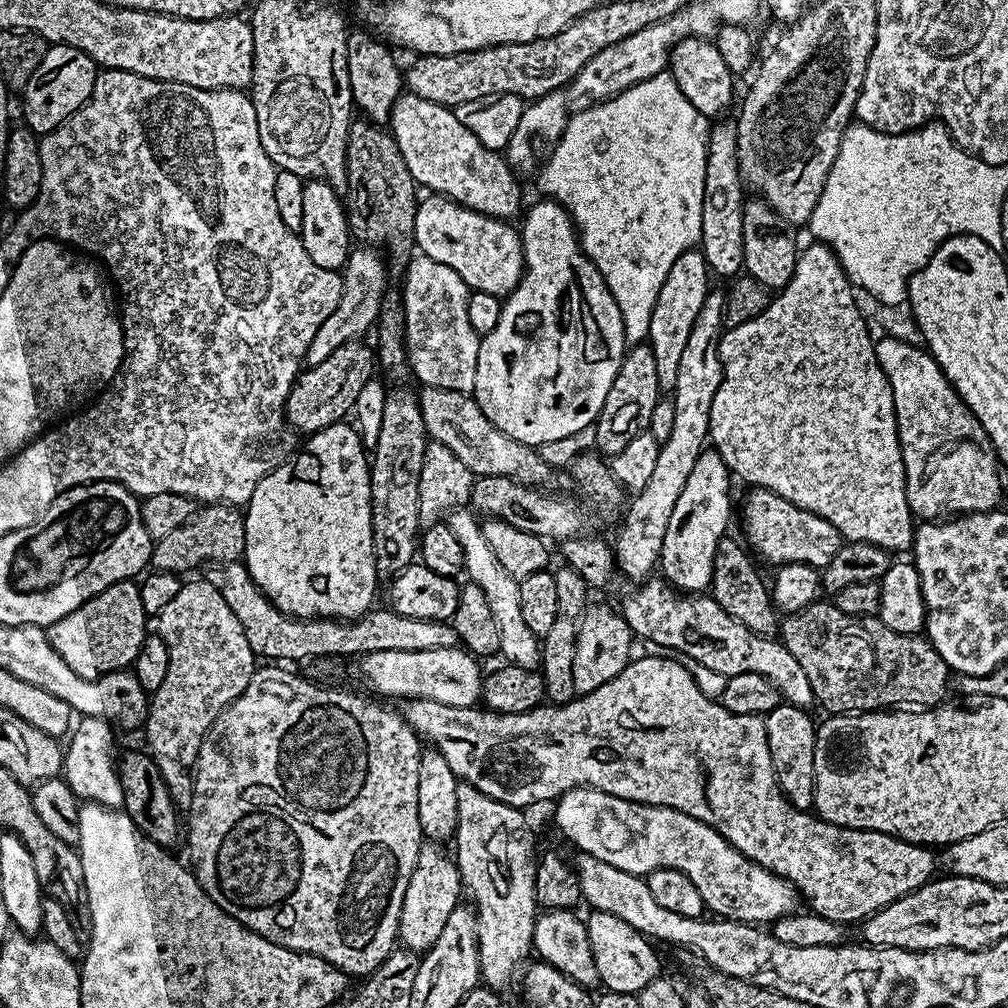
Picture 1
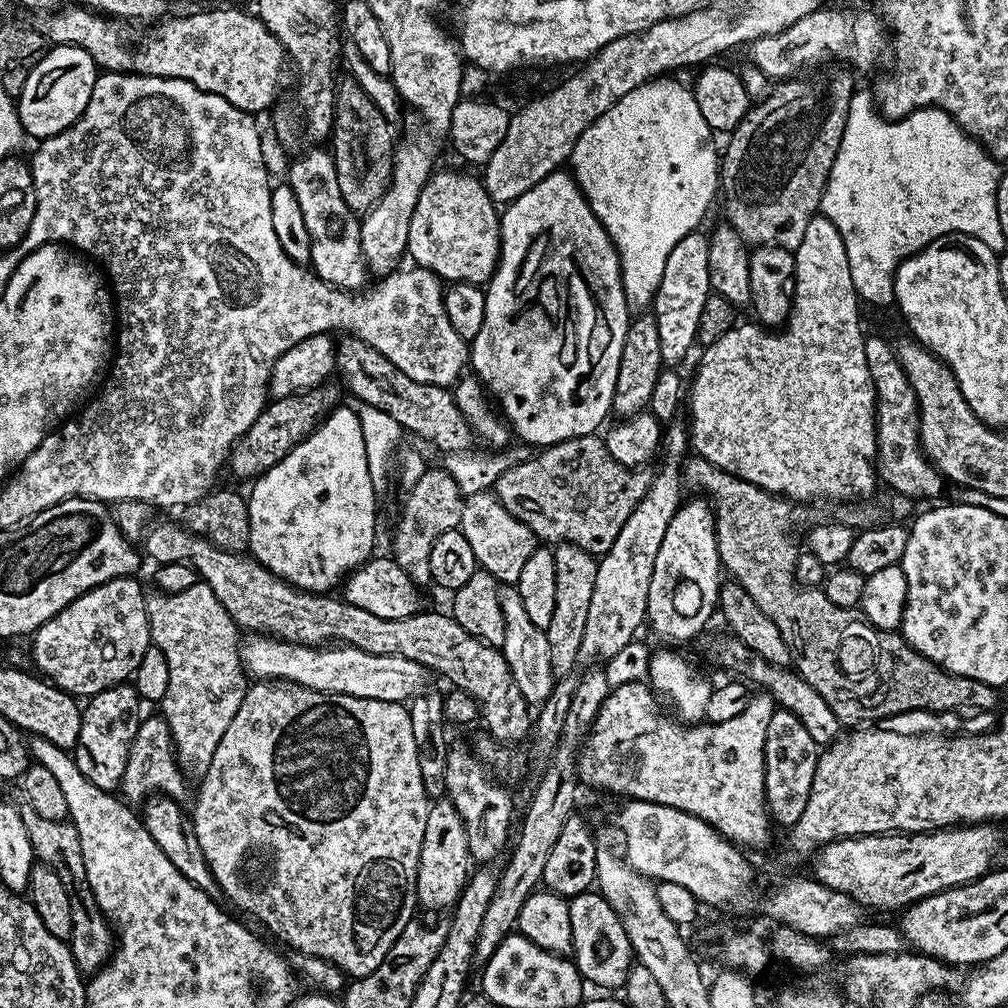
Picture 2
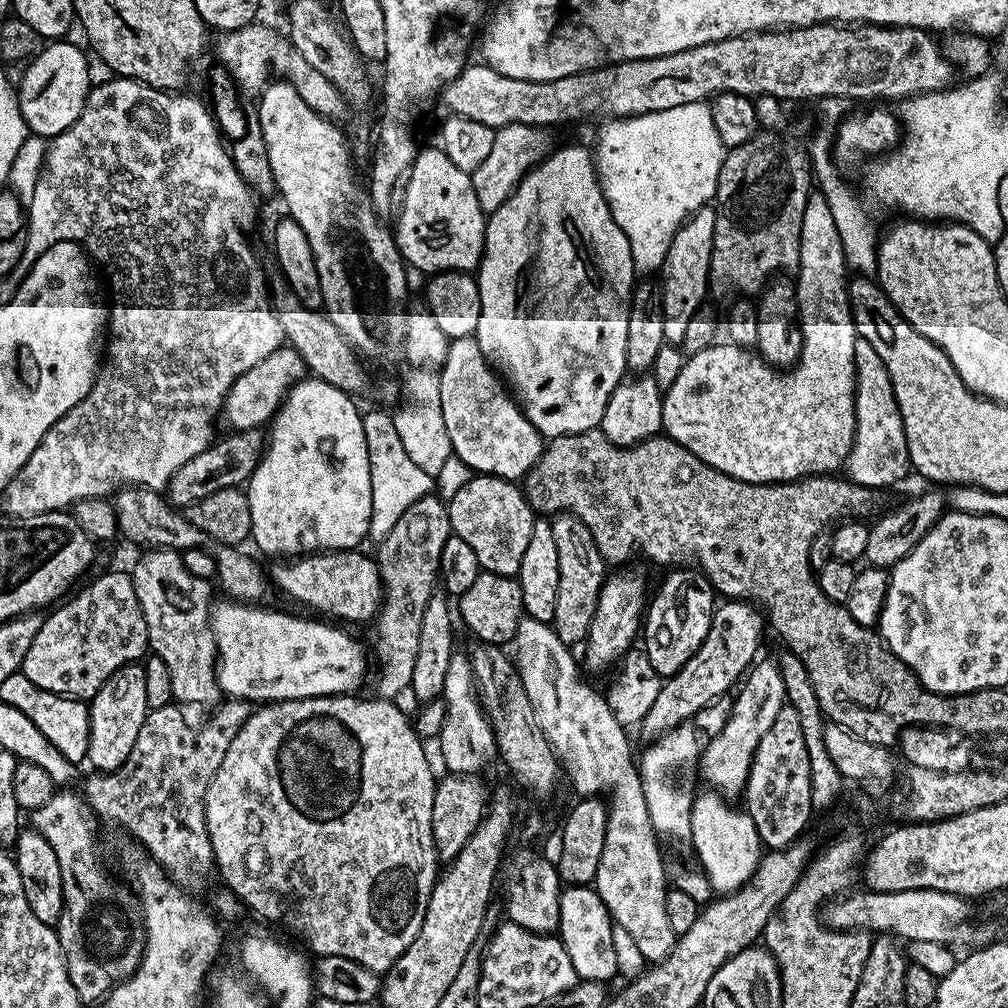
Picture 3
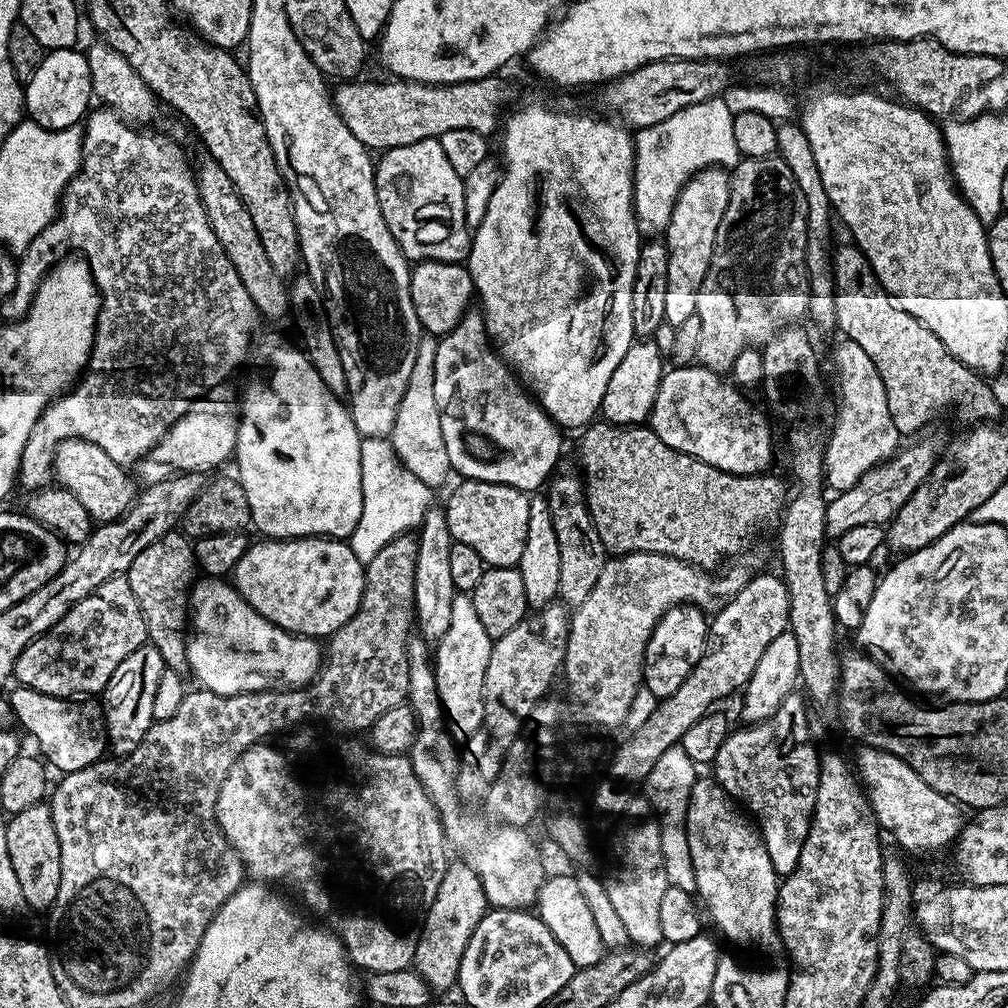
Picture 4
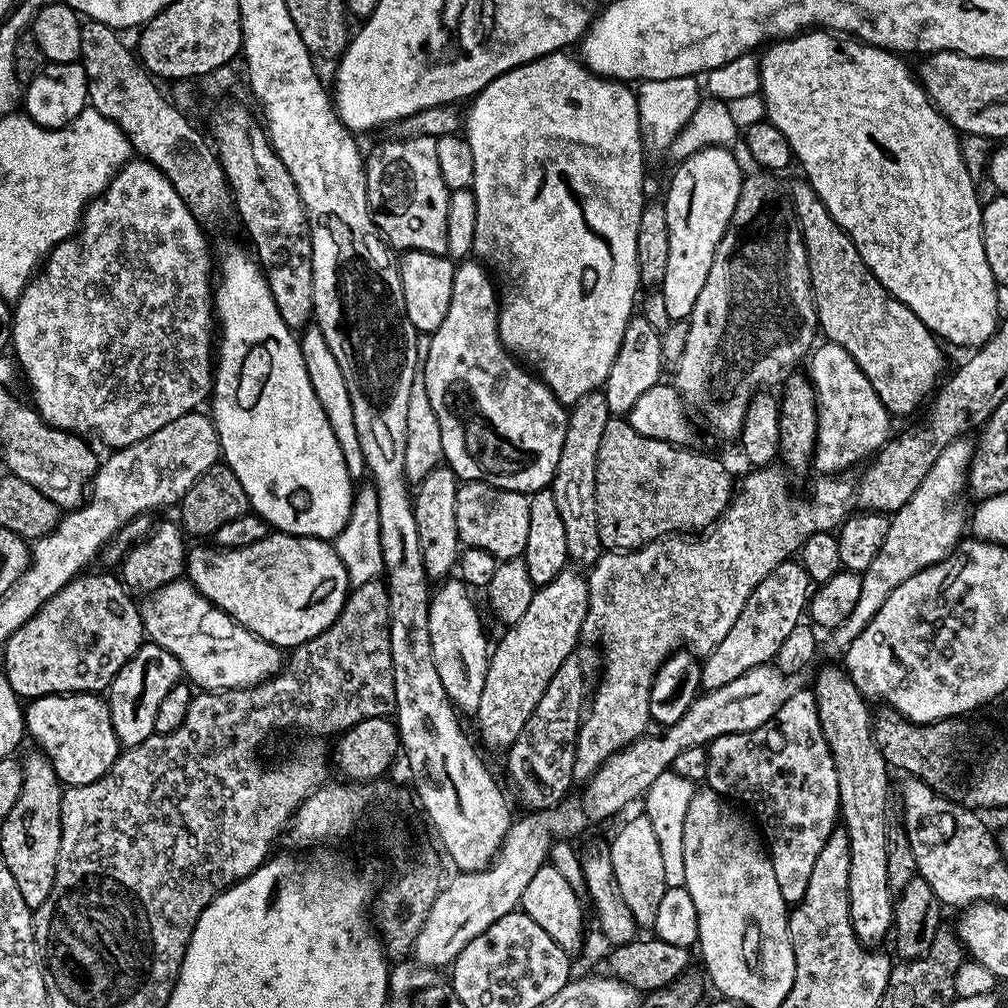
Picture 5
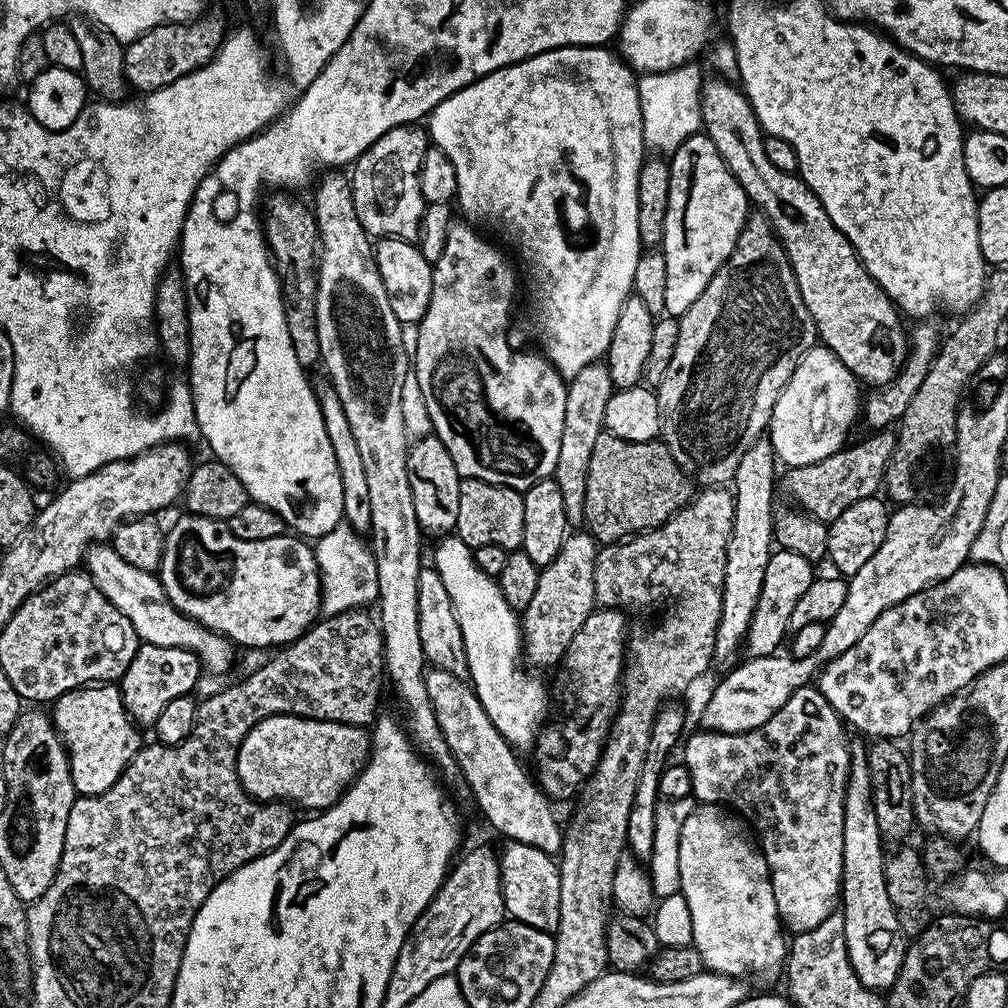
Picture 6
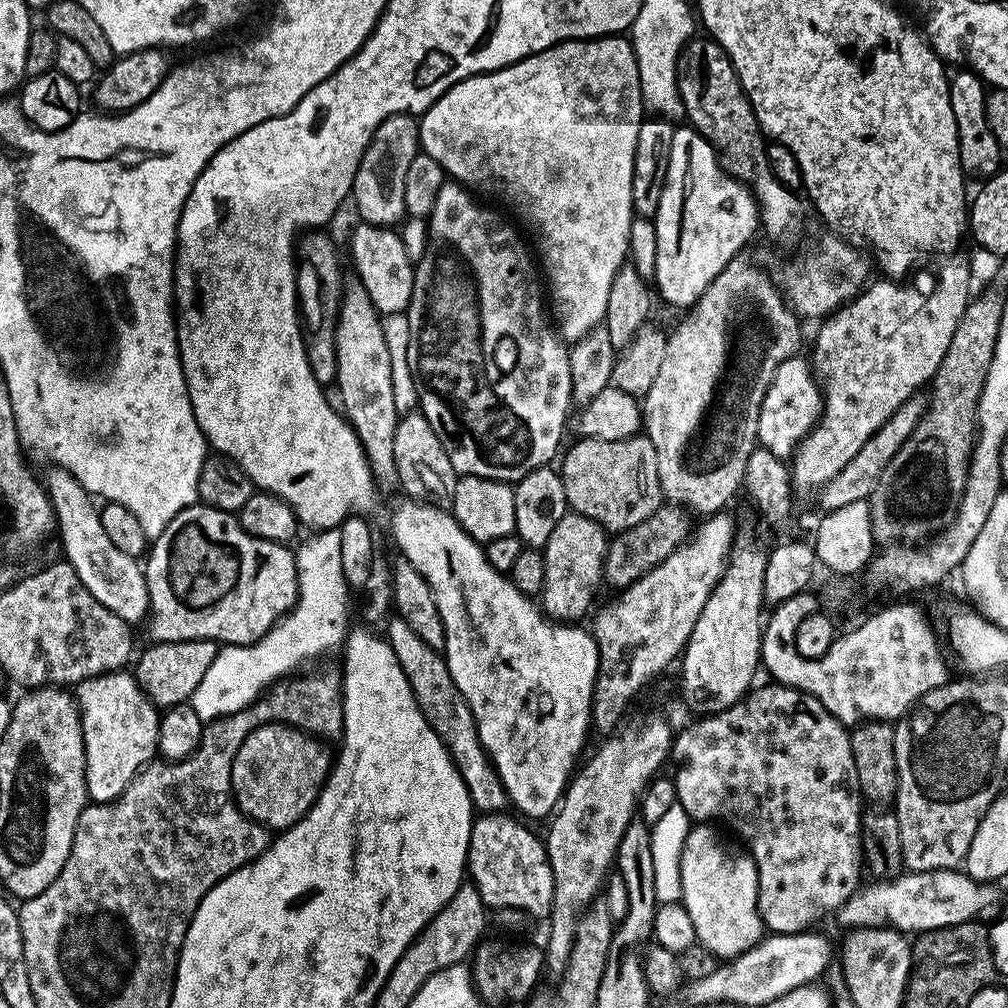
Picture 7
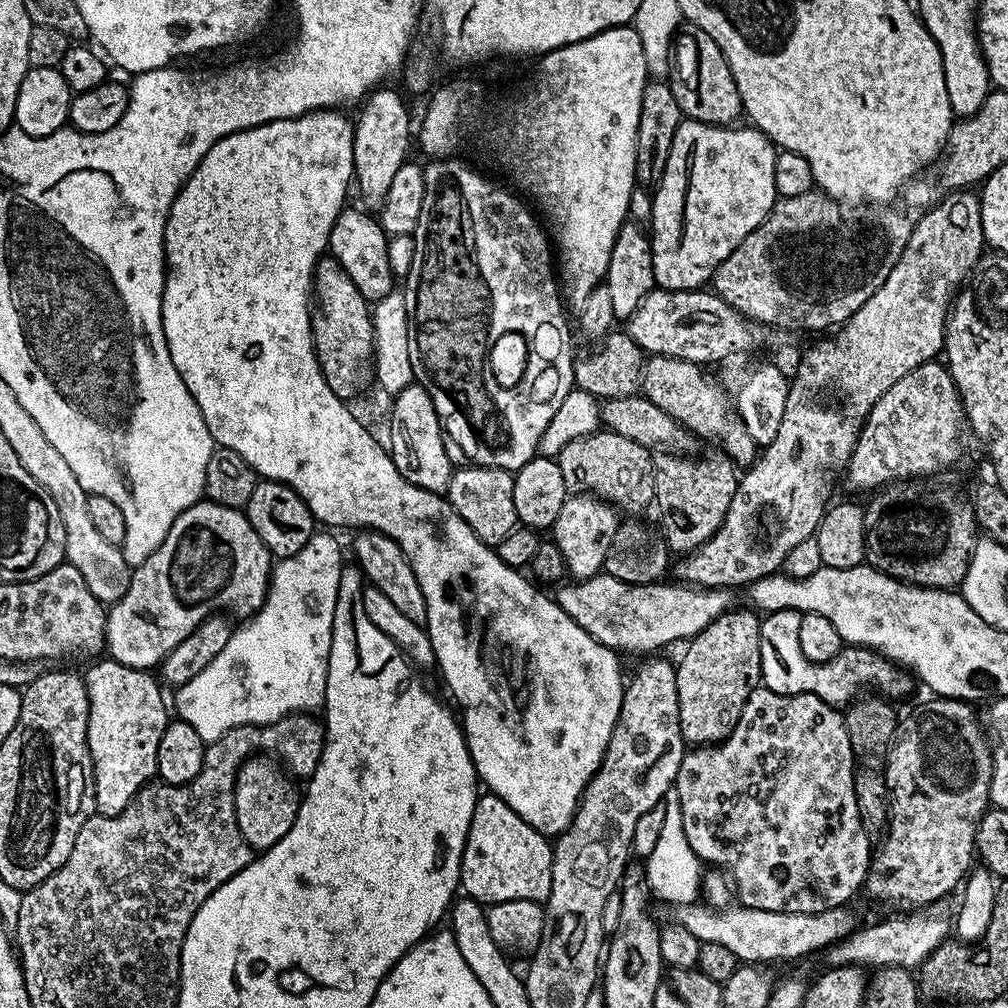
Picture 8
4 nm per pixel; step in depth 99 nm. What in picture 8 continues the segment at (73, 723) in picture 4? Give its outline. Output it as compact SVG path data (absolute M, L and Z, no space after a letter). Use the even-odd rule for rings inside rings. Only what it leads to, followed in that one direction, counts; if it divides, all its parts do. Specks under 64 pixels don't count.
M100 658L89 664L92 665L83 677L88 687L88 749L94 770L96 812L101 816L113 816L122 814L141 788L156 776L158 742L162 742L162 734L170 723L170 708L164 705L164 696L151 671L131 668L111 658Z

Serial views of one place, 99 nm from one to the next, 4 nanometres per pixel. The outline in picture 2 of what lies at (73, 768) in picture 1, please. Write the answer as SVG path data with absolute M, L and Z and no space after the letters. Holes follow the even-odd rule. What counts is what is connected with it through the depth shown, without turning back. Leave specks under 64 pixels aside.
M131 683L116 684L96 696L87 697L80 714L78 742L74 749L76 765L94 786L115 793L126 770L130 746L140 729L142 701Z

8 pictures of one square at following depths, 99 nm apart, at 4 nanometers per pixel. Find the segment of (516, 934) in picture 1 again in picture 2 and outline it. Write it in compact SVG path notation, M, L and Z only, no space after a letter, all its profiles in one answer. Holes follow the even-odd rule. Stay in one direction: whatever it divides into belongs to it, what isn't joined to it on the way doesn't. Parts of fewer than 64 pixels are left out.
M449 747L444 791L466 826L468 851L473 861L484 862L489 858L499 857L499 852L504 847L504 851L509 847L510 833L513 831L512 806L514 807L514 800L511 795L508 797L508 792L504 788L507 787L497 783L491 771L484 767L480 757L471 747Z

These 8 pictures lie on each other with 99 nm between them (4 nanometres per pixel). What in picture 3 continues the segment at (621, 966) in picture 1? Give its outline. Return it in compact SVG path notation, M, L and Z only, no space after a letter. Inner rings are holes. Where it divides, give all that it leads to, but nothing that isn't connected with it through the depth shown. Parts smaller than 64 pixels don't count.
M568 886L560 893L560 926L558 935L574 962L580 980L608 982L617 975L618 954L614 952L614 921L602 898L592 886Z

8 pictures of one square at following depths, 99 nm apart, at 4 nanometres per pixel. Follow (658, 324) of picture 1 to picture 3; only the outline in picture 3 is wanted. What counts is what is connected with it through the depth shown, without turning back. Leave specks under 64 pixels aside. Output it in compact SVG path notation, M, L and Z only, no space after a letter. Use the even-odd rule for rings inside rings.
M705 206L692 213L689 220L680 225L677 232L673 232L670 250L664 259L662 277L662 306L666 318L666 330L664 339L667 343L679 346L682 337L686 334L686 326L690 318L694 318L700 311L700 303L704 295L710 292L708 271L712 261L712 247L714 246L714 222L716 221L716 209Z

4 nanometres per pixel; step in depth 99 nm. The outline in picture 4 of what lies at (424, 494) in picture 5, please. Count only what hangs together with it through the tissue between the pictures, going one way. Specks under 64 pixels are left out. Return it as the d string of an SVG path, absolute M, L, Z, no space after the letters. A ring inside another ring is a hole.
M440 506L429 508L418 529L418 554L414 578L415 621L418 623L418 634L429 646L439 643L445 636L446 630L450 628L454 598L458 595L454 586L454 577L450 574L450 546L453 542L444 508Z

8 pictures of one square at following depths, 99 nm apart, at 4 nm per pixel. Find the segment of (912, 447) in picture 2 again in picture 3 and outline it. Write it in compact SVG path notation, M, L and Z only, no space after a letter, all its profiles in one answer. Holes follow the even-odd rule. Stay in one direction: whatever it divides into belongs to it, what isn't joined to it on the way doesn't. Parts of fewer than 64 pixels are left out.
M857 339L854 342L854 366L856 367L856 437L846 465L847 479L854 484L887 489L904 475L909 475L910 465L906 450L906 434L902 426L902 414L894 398L894 386L882 358L874 354L870 342Z

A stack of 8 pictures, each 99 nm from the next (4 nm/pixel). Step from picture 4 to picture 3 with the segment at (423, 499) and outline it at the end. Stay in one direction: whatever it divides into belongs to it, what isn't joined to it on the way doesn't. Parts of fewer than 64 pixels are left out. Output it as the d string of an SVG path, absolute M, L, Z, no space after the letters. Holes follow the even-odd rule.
M365 411L363 418L372 487L372 513L368 536L374 538L373 541L379 542L386 538L386 534L390 534L390 530L394 530L398 518L402 518L402 514L406 514L406 510L410 510L414 502L418 502L420 498L433 491L434 478L407 456L389 413Z

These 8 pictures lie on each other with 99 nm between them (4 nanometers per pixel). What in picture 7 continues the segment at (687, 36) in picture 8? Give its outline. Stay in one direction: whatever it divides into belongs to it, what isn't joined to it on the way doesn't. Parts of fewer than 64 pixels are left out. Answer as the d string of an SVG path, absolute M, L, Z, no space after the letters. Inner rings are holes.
M703 39L689 40L680 53L677 86L684 116L691 127L712 143L725 172L750 186L756 198L758 224L762 232L780 244L790 244L799 238L804 228L804 208L796 197L797 193L782 186L770 170L766 137L730 58L715 40Z

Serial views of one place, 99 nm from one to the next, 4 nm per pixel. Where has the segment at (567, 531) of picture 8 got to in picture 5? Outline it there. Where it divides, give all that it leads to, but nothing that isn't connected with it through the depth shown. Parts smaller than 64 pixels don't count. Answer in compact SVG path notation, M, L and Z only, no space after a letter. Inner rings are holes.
M566 570L554 578L554 582L539 585L530 598L530 606L526 614L518 618L518 622L507 625L503 629L504 637L495 641L488 658L486 670L486 686L482 686L482 702L478 702L478 710L474 713L476 728L480 731L480 740L488 748L507 750L522 734L522 726L526 726L526 718L534 714L534 706L542 699L546 686L550 686L550 678L558 674L558 666L570 658L582 640L582 622L588 609L588 581L585 573Z

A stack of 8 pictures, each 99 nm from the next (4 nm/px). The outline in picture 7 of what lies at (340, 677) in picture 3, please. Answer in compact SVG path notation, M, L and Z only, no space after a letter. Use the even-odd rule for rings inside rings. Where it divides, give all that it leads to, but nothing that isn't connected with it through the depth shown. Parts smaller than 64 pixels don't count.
M49 467L49 472L42 476L45 492L52 504L52 515L58 521L60 540L64 543L66 562L74 566L78 578L82 578L82 586L102 602L118 618L122 618L129 626L143 621L148 614L148 591L144 581L143 567L137 557L127 556L114 542L110 542L106 530L102 530L100 508L94 503L93 497L64 468Z

